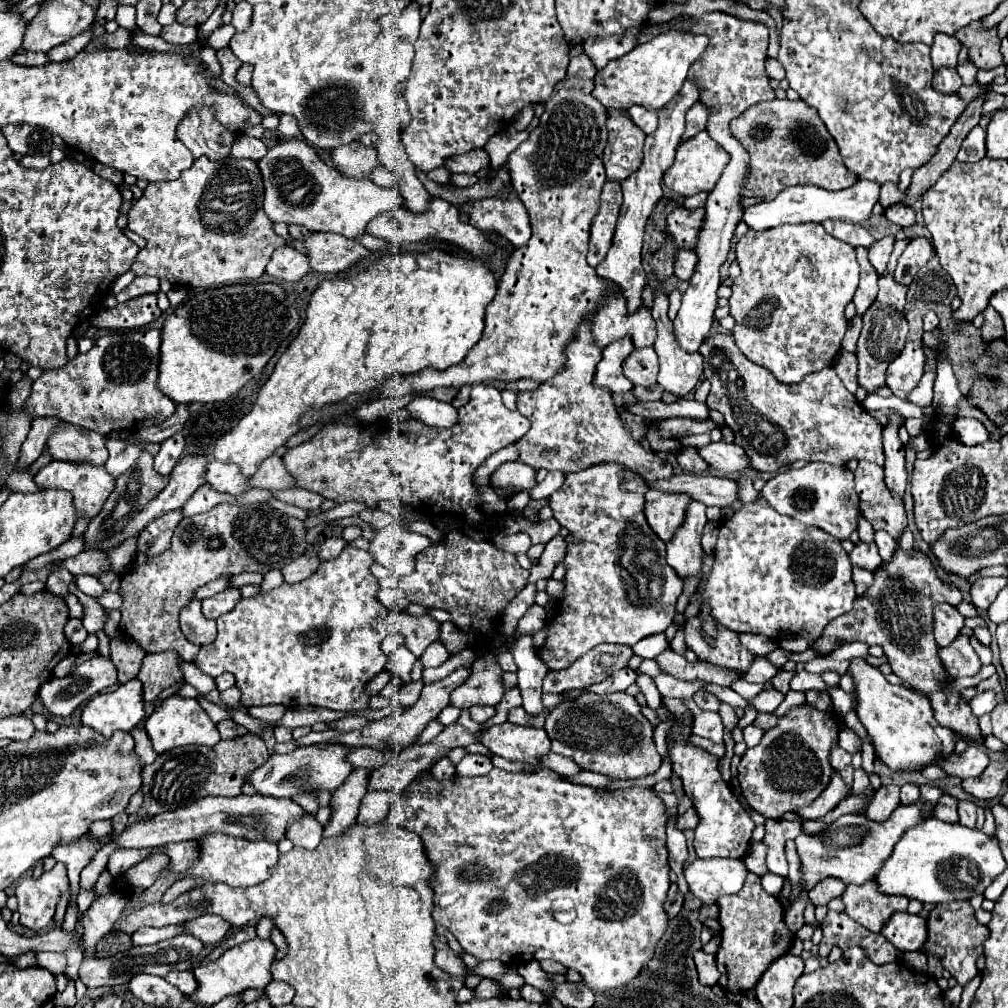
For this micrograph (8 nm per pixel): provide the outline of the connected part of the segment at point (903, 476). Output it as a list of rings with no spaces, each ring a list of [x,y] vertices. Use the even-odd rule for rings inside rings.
[[[893,415],[889,425],[883,431],[883,449],[885,449],[885,485],[887,489],[895,495],[903,499],[903,493],[907,489],[907,471],[905,471],[905,449],[899,443],[897,431],[899,431],[901,419],[899,415]]]

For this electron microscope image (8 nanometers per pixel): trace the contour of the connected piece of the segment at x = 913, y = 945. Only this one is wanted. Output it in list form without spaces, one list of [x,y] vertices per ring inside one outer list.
[[[899,913],[881,931],[899,951],[919,951],[927,941],[927,921],[919,915]]]

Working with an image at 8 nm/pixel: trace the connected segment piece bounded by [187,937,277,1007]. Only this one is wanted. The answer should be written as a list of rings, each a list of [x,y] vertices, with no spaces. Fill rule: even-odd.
[[[255,937],[253,941],[235,945],[227,949],[219,959],[209,961],[209,963],[199,963],[193,973],[197,979],[197,989],[195,995],[189,995],[187,999],[199,1007],[211,1007],[219,1003],[227,995],[237,995],[243,993],[245,989],[251,987],[265,987],[271,981],[271,963],[275,959],[275,945],[271,941]]]

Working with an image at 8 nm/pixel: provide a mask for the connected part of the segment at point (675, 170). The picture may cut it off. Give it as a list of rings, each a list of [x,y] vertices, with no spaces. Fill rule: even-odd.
[[[701,131],[695,137],[691,137],[689,141],[685,141],[685,143],[679,145],[675,163],[667,171],[667,175],[663,177],[663,181],[665,181],[665,185],[669,189],[673,189],[681,197],[691,197],[691,195],[701,193],[701,191],[707,191],[709,193],[715,187],[715,183],[719,181],[719,175],[721,175],[721,171],[725,169],[727,163],[729,163],[727,151],[723,151],[723,147],[719,147],[719,143],[715,143],[707,135],[707,131]]]

